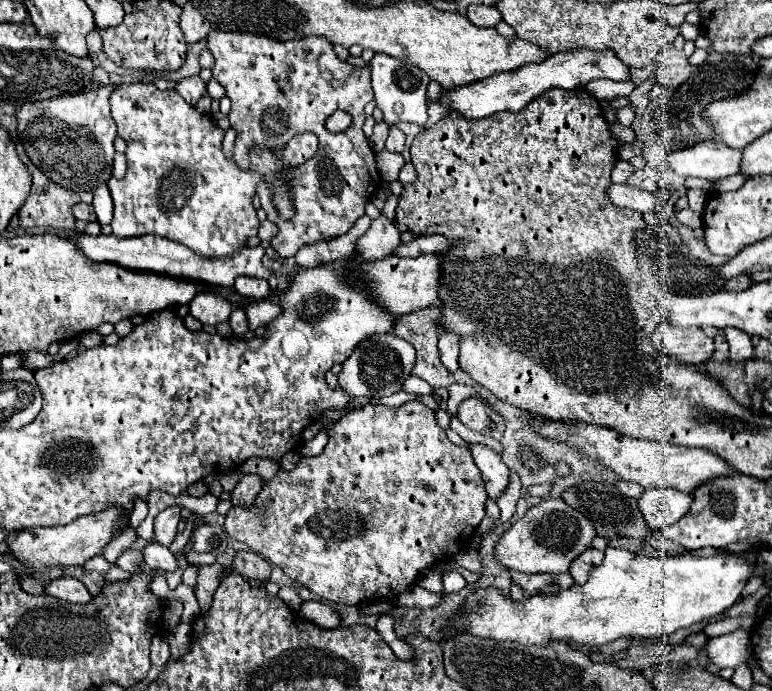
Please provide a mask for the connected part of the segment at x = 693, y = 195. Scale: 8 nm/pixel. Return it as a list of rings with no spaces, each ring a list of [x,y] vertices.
[[[699,188],[689,190],[689,192],[687,192],[687,198],[689,198],[689,210],[693,210],[693,212],[703,212],[705,202],[707,202],[707,196],[705,196]]]

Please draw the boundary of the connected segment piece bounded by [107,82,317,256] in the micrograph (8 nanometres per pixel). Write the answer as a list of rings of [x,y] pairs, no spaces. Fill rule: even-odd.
[[[121,84],[111,94],[111,114],[117,124],[117,134],[127,142],[127,174],[117,182],[107,182],[115,204],[111,220],[113,234],[117,238],[157,234],[167,240],[185,244],[199,256],[231,256],[239,248],[247,246],[247,238],[257,236],[261,224],[255,208],[251,206],[251,198],[255,196],[259,178],[263,176],[269,184],[283,184],[279,180],[279,172],[283,168],[287,168],[289,164],[303,164],[317,152],[317,136],[299,134],[291,138],[279,154],[271,154],[269,150],[251,152],[251,172],[257,172],[259,176],[243,172],[231,158],[223,154],[221,142],[225,132],[213,122],[213,118],[207,114],[199,114],[175,90],[161,92],[155,84]]]

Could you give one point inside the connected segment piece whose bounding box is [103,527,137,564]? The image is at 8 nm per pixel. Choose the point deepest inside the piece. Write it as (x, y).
(115, 549)

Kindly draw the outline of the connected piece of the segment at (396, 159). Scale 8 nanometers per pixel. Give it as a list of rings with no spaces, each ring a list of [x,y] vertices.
[[[387,150],[377,154],[377,168],[379,168],[383,180],[387,180],[387,182],[393,182],[399,178],[399,170],[403,168],[403,164],[405,164],[405,160],[401,154],[393,154]]]

